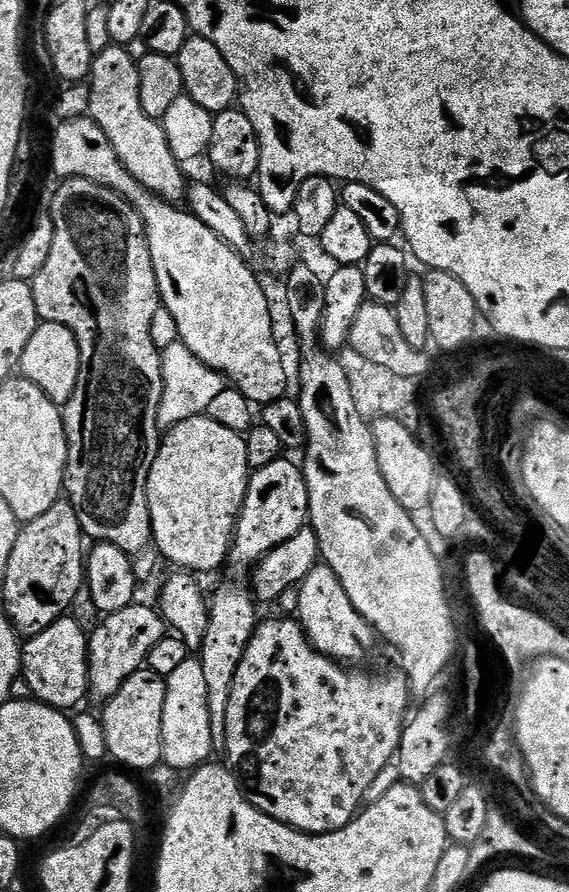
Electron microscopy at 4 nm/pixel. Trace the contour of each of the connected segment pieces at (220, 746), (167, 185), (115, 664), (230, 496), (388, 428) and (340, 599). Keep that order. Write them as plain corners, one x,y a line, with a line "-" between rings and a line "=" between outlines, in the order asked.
247,583
224,584
210,596
209,629
206,630
204,644
198,653
202,666
202,675
206,677
206,702
210,702
210,730
212,731
213,753
224,752
226,746
226,706
230,706
230,690
234,682
234,674
238,670
238,662
242,662
242,654
256,632
257,601
=
110,46
95,53
90,77
90,100
87,115
110,138
110,146
118,158
130,170
130,174
148,192
169,202
183,201
186,196
186,183
180,161
168,149
164,125
150,118
142,110
140,101
140,66
130,55
127,47
=
133,602
122,610
107,613
95,625
97,628
91,629
88,637
88,696
91,699
107,702
111,696
118,694
122,682
126,682
126,678
130,678
130,674
134,674
139,668
145,667
150,650
154,650
155,644
166,634
166,623
160,612
153,605
151,608
148,604
140,603
=
207,414
178,422
178,426
167,429
148,475
148,505
155,551
163,559
165,556
170,563
176,564
172,566
192,574
212,572
219,564
221,567
232,547
236,519
240,517
244,505
249,479
246,442
241,433
226,430
226,426
214,422
=
382,416
373,419
370,427
378,466
382,470
382,478
386,478
386,486
390,486
390,494
398,498
398,506
410,513
419,514
429,507
438,472
431,454
416,441
415,434
404,423
403,419
394,416
=
323,562
316,563
314,570
306,574
298,587
298,623
317,652
345,666
363,665
360,664
363,660
375,654
378,633
368,625
366,618
362,618
362,614
358,614
358,610
354,610
354,602
350,602
346,590
342,590
342,582
338,582
332,568

